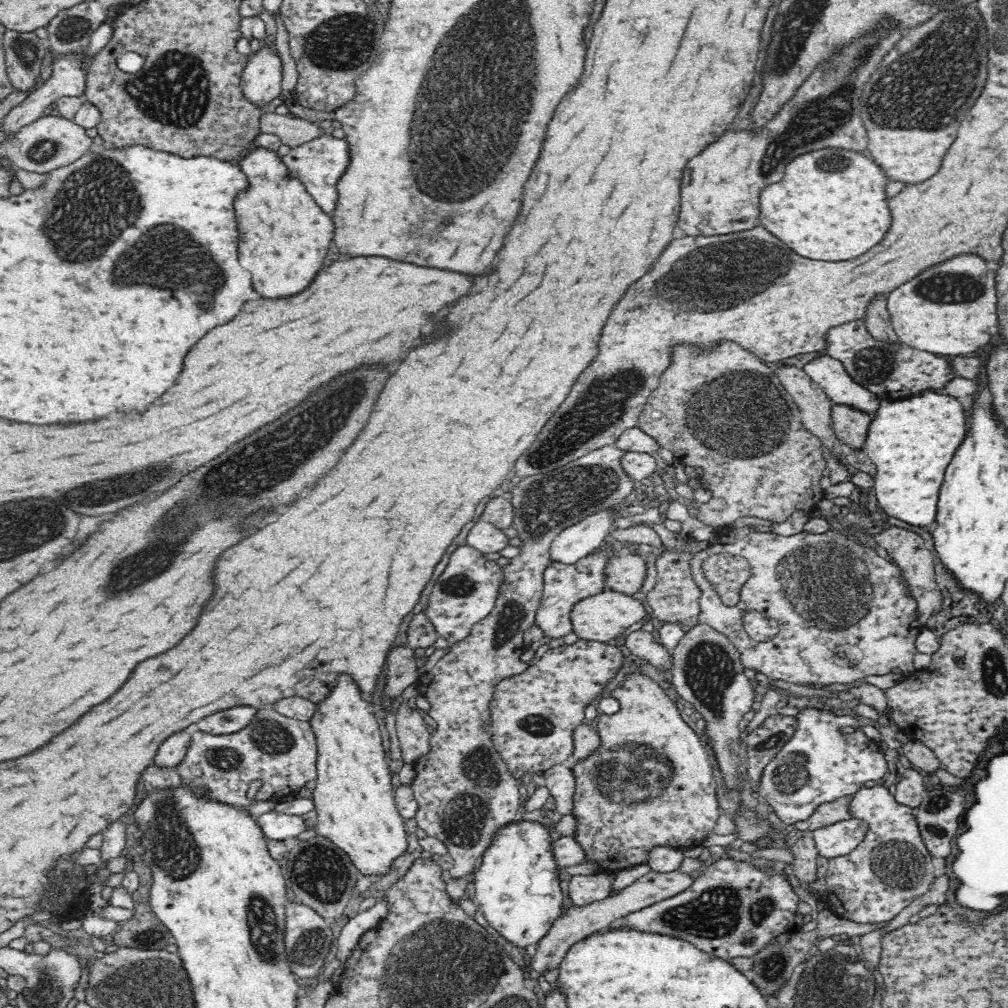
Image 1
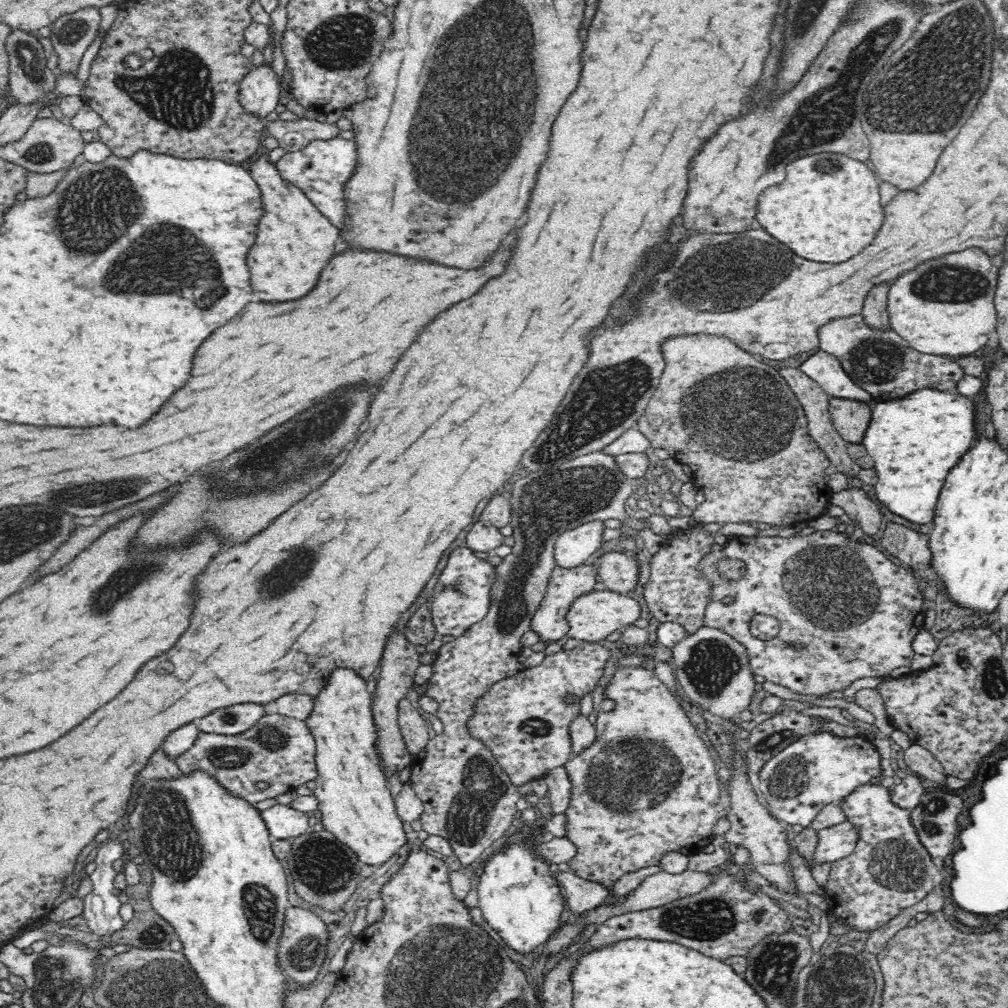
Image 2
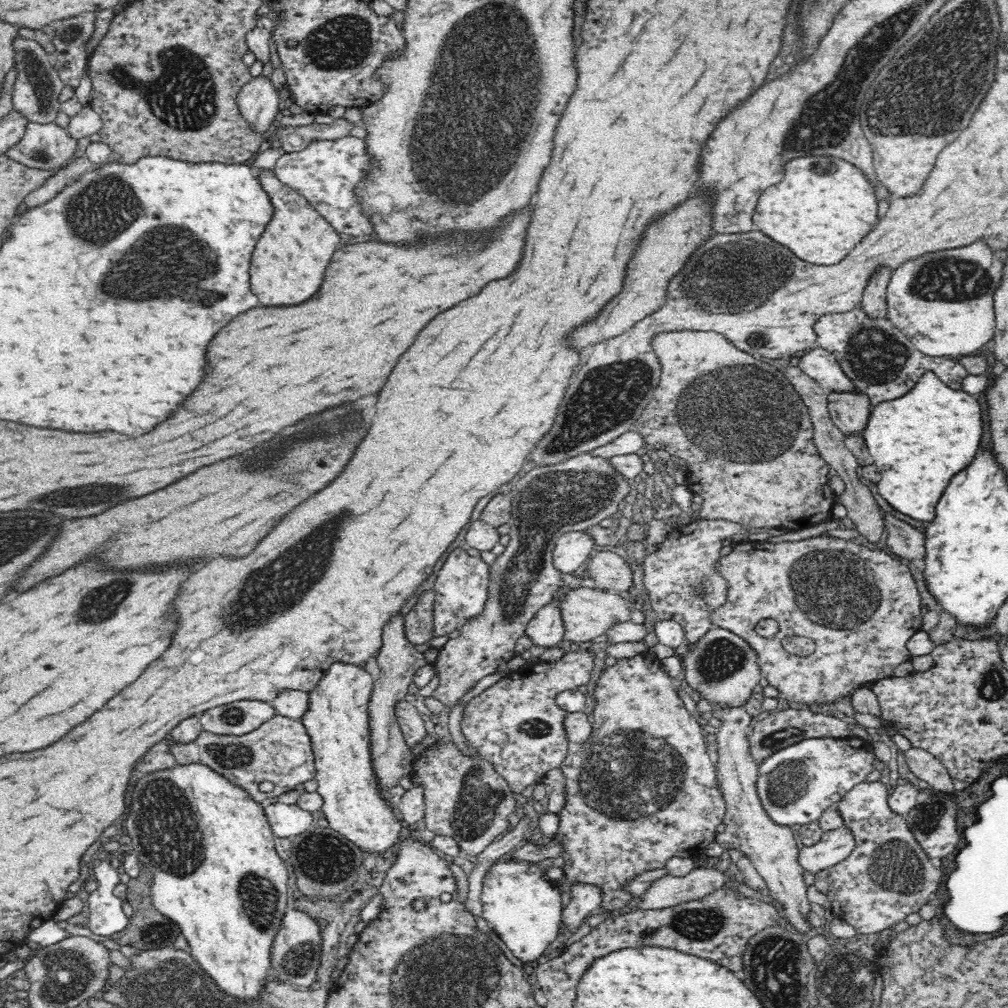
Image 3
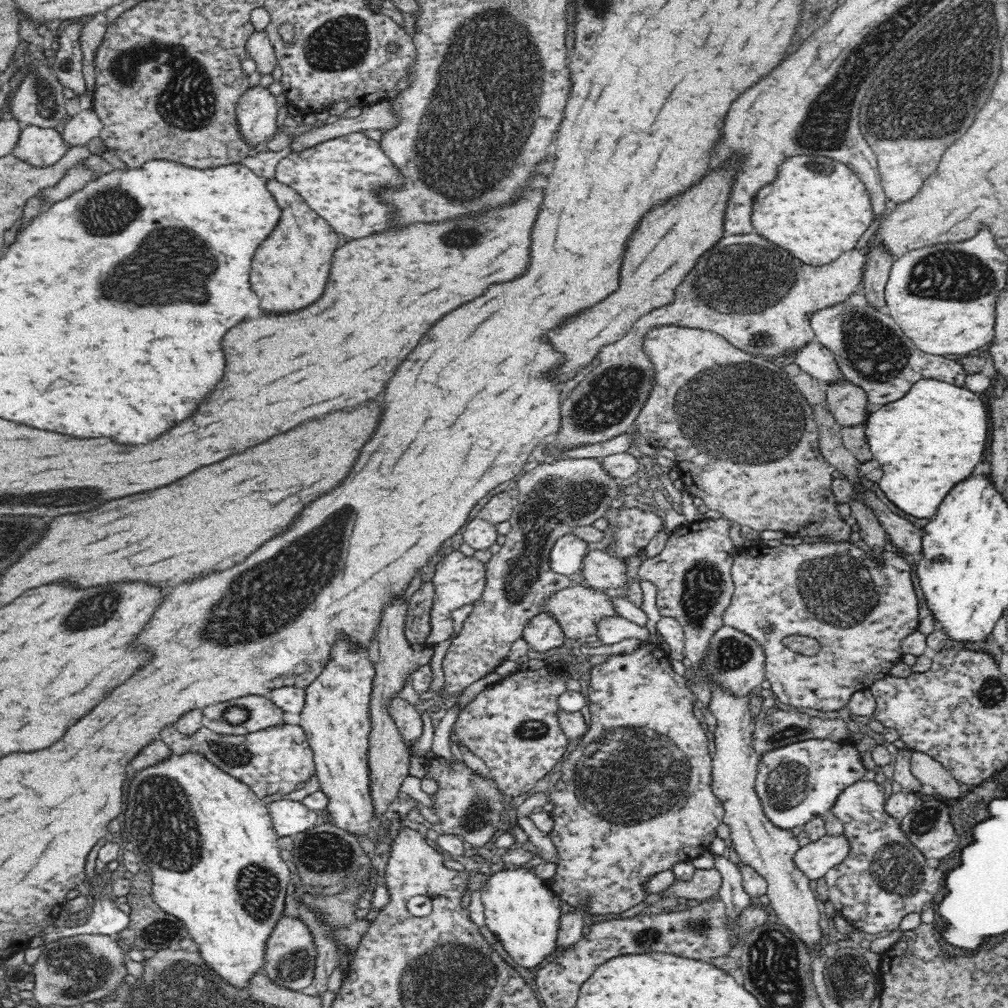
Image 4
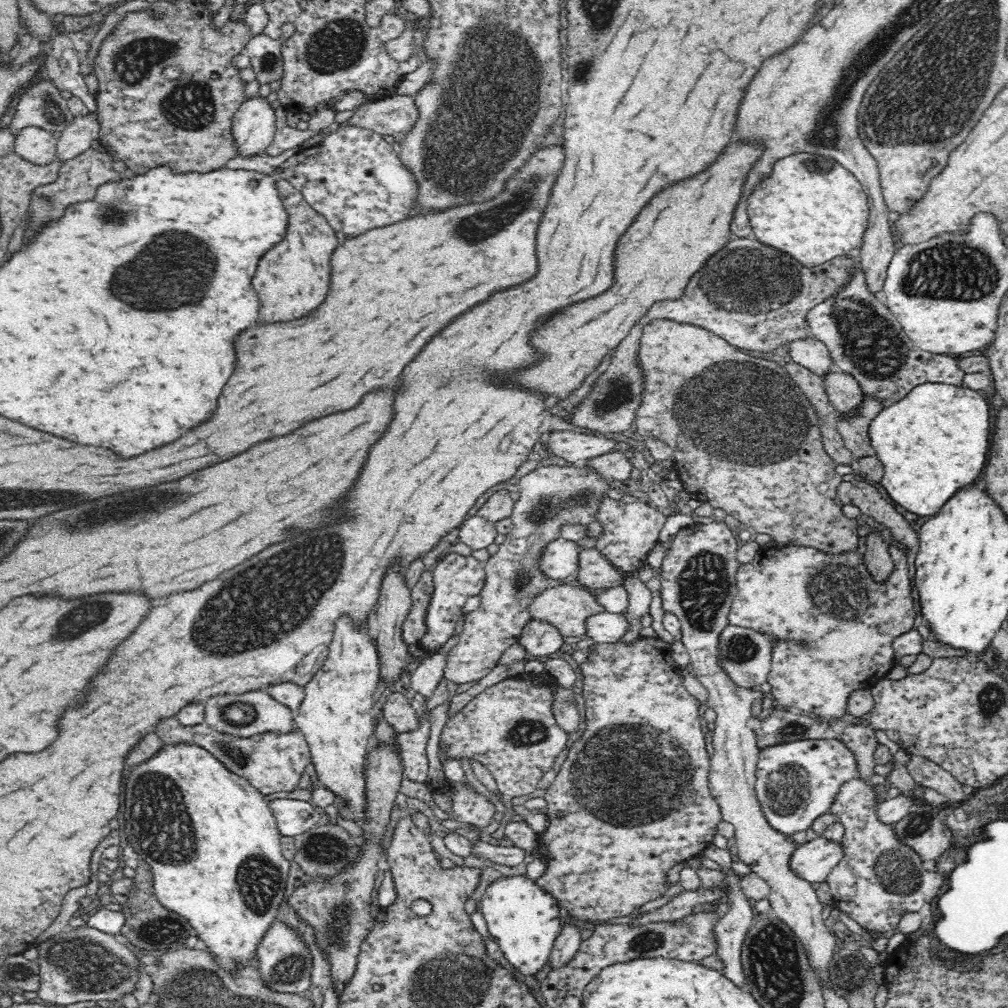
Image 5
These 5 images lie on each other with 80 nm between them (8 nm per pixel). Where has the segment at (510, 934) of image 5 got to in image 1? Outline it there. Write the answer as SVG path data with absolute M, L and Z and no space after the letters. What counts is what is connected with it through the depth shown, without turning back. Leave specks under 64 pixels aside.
M518 819L510 822L490 844L482 859L478 871L474 874L474 900L477 908L486 917L492 929L496 929L503 939L518 948L527 948L538 944L550 932L552 924L560 918L564 894L560 889L560 874L558 866L550 850L552 839L544 825L540 822Z

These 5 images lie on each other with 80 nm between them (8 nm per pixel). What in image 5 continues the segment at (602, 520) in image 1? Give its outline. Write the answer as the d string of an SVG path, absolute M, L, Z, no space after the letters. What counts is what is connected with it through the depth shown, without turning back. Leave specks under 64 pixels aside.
M558 538L547 542L539 552L537 569L549 580L563 580L578 570L578 553L581 549L576 542Z

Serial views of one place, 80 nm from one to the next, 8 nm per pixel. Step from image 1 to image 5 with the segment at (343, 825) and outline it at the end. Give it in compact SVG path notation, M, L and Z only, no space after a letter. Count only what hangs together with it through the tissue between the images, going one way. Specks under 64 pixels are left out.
M342 614L334 626L328 658L303 686L305 694L295 718L297 730L307 740L319 783L336 792L344 803L338 811L340 817L357 823L363 819L366 808L363 768L367 764L367 743L375 731L372 706L380 666L369 620L358 623L350 614Z

